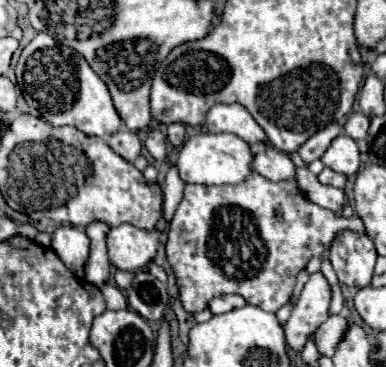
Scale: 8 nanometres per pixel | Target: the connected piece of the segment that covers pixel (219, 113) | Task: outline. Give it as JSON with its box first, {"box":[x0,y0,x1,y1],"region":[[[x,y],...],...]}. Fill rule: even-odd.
{"box":[206,104,266,144],"region":[[[216,104],[206,116],[208,132],[228,132],[240,136],[248,144],[264,142],[266,132],[256,124],[250,112],[242,104]]]}

